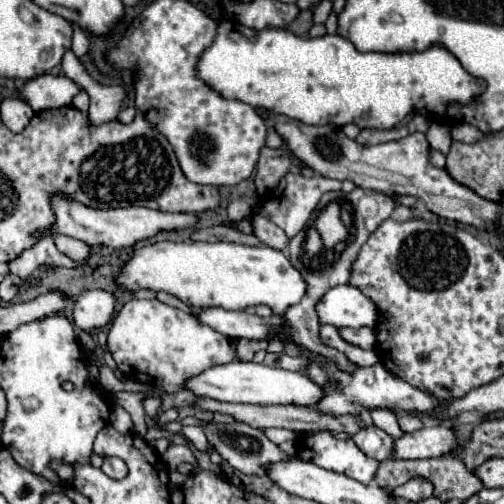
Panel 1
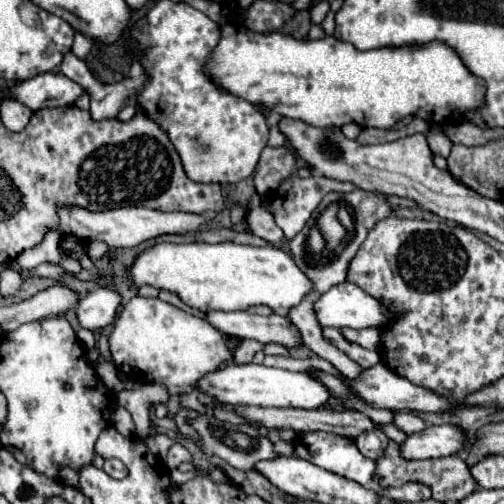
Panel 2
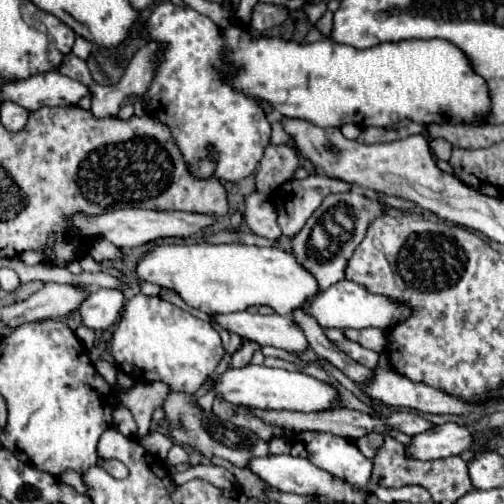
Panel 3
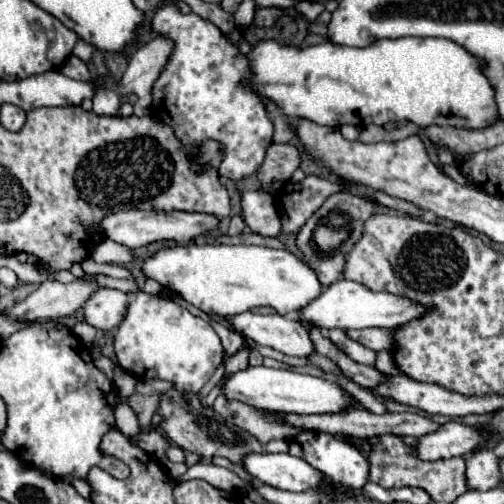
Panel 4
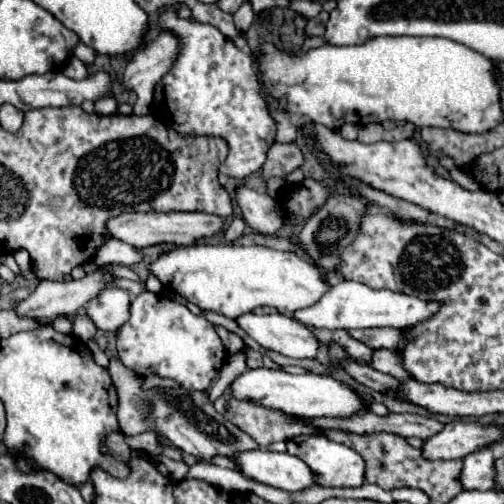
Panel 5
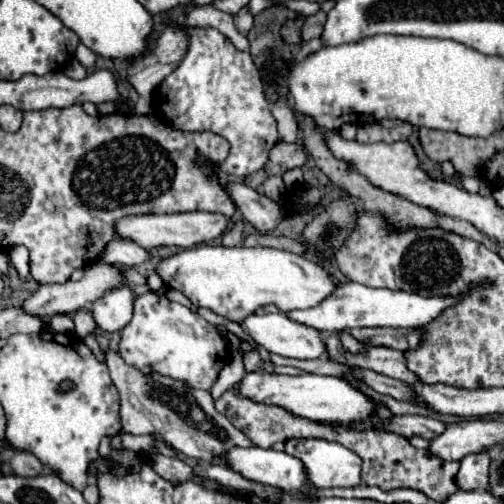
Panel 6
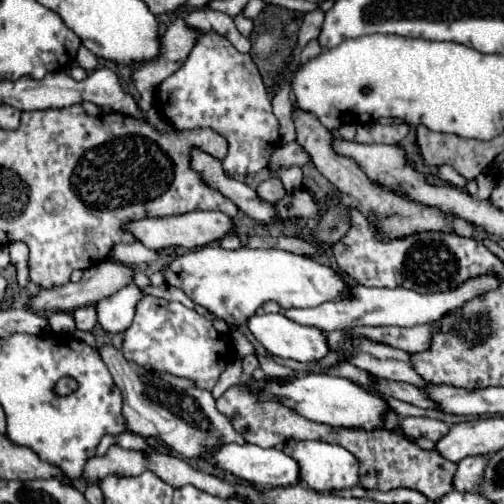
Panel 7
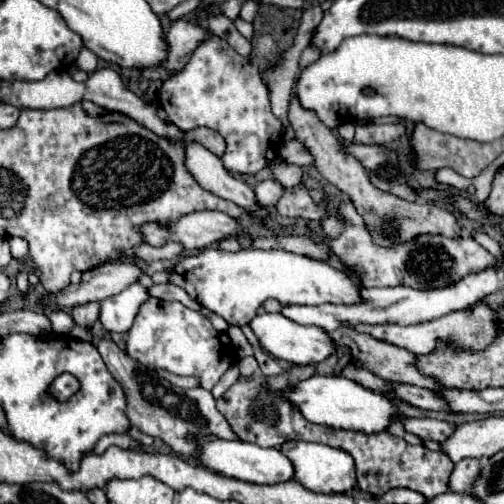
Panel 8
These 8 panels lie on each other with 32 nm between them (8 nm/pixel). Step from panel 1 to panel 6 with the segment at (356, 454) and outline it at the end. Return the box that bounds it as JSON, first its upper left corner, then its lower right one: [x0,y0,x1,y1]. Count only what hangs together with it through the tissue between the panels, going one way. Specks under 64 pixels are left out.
[286,440,362,488]

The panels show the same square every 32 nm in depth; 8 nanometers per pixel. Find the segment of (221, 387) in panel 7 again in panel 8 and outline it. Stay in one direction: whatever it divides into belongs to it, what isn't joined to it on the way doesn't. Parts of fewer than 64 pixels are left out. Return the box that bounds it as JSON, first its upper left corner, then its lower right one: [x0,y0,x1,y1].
[212,364,240,398]

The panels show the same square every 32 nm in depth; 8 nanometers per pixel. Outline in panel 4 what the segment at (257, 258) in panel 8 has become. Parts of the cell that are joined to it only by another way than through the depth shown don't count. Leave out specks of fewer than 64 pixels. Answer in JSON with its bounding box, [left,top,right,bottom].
[142,244,324,316]

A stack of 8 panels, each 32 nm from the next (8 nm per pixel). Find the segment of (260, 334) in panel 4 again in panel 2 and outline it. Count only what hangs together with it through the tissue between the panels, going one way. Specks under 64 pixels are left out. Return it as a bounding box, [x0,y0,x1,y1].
[206,312,304,348]

